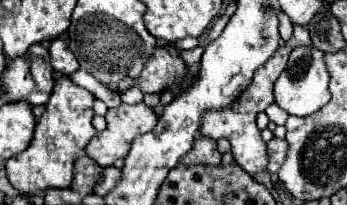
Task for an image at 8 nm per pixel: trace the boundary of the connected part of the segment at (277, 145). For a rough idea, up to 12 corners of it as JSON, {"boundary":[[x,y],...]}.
{"boundary":[[274,137],[266,143],[268,171],[276,175],[288,155],[288,143]]}

